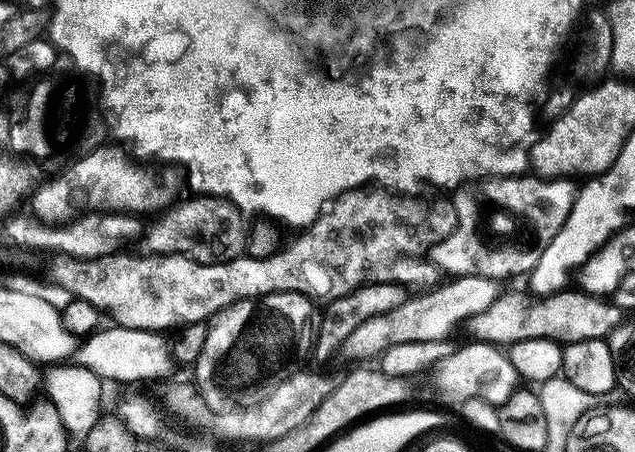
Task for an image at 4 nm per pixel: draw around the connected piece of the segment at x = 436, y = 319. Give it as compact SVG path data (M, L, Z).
M472 275L464 277L453 277L446 281L445 286L440 286L437 290L428 290L425 294L409 296L398 308L393 308L390 312L382 312L382 316L370 316L370 320L365 320L346 336L343 357L346 356L352 361L352 364L368 364L371 360L379 359L380 355L386 352L386 348L394 348L394 344L414 344L415 342L442 342L449 337L448 333L456 325L467 323L468 319L478 316L478 312L486 312L490 304L500 297L502 286L499 281L494 279L484 279L482 276Z

